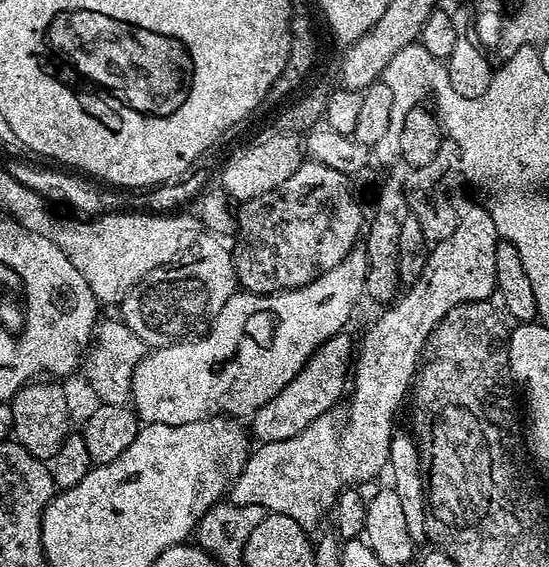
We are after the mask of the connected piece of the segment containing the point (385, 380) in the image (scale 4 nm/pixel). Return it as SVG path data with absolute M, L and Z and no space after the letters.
M455 195L452 201L452 210L458 216L456 230L429 249L420 278L363 334L352 370L352 387L345 401L346 413L337 416L337 411L325 412L292 438L259 443L231 484L229 503L253 502L267 512L288 514L302 528L314 530L325 516L327 519L342 489L361 485L361 480L370 480L387 467L390 438L396 431L394 415L411 391L431 332L457 304L486 302L496 292L498 231L485 203L462 195Z

